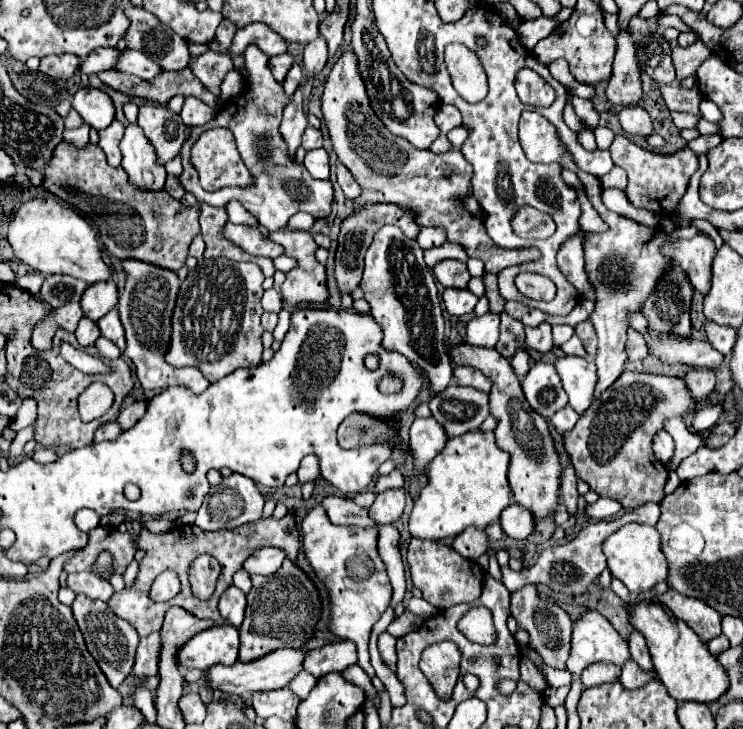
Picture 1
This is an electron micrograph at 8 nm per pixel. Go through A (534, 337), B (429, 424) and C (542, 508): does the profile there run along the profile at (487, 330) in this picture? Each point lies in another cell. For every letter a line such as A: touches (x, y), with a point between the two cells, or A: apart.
A: apart
B: apart
C: touches (477, 345)

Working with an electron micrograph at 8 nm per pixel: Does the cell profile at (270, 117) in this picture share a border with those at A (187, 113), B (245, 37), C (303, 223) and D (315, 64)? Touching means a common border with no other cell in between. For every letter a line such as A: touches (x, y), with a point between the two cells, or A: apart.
A: touches (208, 122)
B: touches (258, 47)
C: touches (297, 213)
D: apart

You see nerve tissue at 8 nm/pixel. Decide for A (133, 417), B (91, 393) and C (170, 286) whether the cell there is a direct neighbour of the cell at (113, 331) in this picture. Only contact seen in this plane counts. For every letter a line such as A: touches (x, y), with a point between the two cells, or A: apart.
A: apart
B: apart
C: touches (122, 327)

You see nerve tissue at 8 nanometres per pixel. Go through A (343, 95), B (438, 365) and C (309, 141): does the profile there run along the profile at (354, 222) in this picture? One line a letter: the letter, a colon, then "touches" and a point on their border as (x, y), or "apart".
A: touches (397, 206)
B: touches (372, 240)
C: apart

